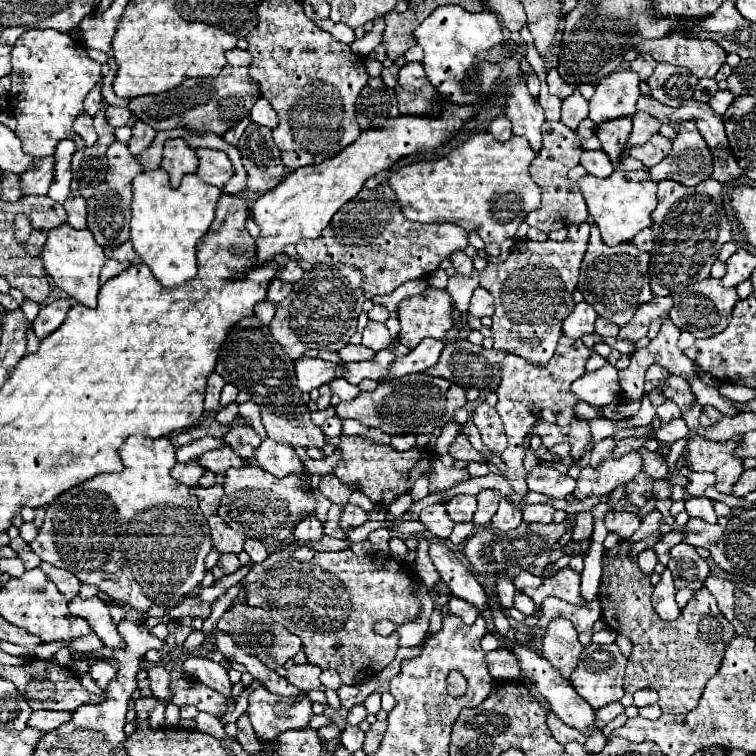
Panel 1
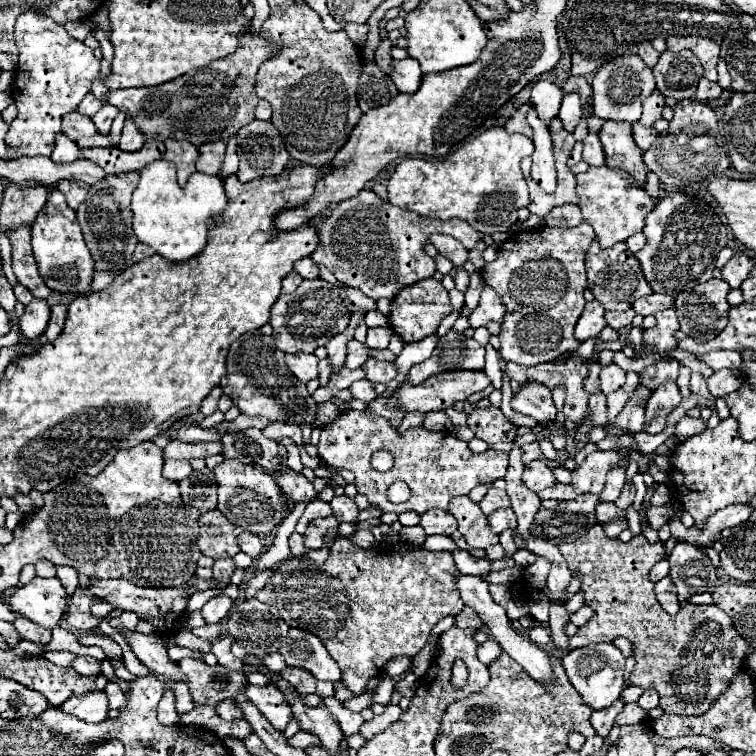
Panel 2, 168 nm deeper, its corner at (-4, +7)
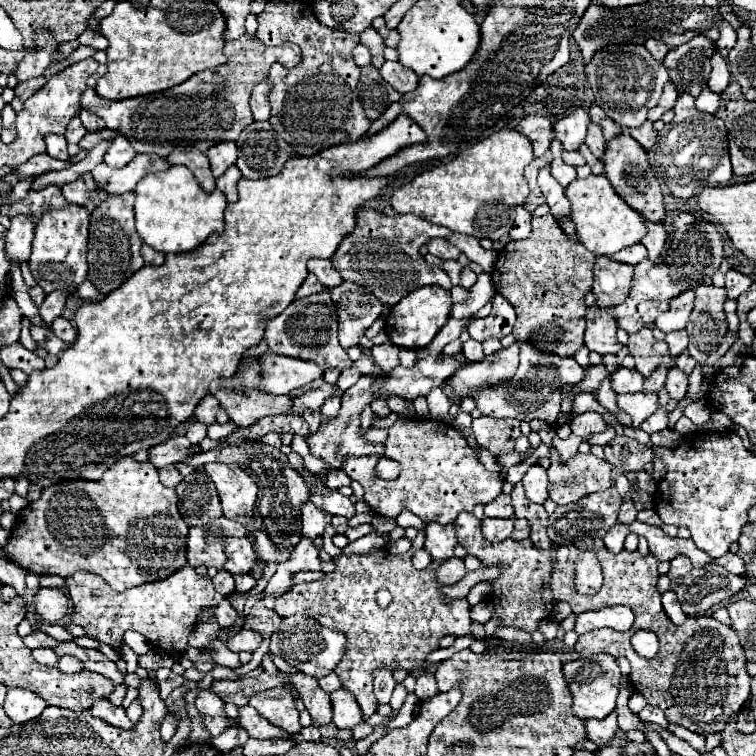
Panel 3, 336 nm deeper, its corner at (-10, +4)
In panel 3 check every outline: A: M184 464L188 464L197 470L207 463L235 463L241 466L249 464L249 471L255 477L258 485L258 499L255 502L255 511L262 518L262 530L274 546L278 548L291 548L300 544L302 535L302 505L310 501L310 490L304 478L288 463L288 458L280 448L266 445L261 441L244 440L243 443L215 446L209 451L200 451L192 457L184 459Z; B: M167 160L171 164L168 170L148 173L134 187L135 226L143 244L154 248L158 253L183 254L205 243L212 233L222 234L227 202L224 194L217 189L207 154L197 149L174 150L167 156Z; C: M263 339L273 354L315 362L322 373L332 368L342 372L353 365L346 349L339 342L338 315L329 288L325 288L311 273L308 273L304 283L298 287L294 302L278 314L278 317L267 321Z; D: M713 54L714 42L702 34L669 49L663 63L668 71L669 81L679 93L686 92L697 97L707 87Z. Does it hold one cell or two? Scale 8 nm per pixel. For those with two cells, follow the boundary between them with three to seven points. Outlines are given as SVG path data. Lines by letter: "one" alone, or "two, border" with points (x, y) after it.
A: one
B: two, border (171, 165), (179, 164), (185, 166), (206, 191), (210, 192), (216, 189)
C: two, border (325, 289), (316, 294), (296, 298)
D: one

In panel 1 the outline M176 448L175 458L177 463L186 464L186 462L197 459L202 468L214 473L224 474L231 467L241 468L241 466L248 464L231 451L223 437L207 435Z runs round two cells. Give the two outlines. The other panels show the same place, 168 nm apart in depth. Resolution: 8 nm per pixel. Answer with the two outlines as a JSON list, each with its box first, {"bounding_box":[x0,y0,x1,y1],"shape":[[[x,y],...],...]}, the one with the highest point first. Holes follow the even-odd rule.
[{"bounding_box":[175,436,227,463],"shape":[[[203,436],[195,439],[192,443],[184,444],[183,446],[176,447],[175,458],[177,463],[190,462],[202,456],[208,450],[214,450],[227,446],[223,437]]]},{"bounding_box":[197,446,247,473],"shape":[[[222,446],[221,448],[208,450],[204,452],[202,456],[197,458],[198,464],[205,468],[205,470],[211,470],[214,473],[226,472],[226,470],[234,468],[241,468],[241,466],[247,465],[244,459],[237,457],[237,454],[231,451],[228,446]]]}]

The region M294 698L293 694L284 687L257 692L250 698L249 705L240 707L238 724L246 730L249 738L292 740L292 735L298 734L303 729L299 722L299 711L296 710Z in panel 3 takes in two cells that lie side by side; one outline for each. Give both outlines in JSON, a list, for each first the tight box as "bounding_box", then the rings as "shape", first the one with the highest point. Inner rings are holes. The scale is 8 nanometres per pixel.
[{"bounding_box":[249,687,303,734],"shape":[[[284,687],[270,688],[253,694],[249,705],[270,724],[290,734],[298,734],[303,727],[299,722],[299,711],[296,710],[294,698]]]},{"bounding_box":[238,706,292,740],"shape":[[[242,706],[239,711],[238,724],[242,726],[249,738],[255,738],[258,740],[274,740],[284,739],[292,740],[292,735],[274,724],[270,724],[266,718],[264,718],[256,709],[252,706]]]}]

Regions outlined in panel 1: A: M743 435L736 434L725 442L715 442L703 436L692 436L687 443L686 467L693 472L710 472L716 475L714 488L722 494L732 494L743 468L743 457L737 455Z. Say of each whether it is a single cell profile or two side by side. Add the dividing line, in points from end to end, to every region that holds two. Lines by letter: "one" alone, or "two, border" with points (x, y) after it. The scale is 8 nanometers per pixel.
A: one

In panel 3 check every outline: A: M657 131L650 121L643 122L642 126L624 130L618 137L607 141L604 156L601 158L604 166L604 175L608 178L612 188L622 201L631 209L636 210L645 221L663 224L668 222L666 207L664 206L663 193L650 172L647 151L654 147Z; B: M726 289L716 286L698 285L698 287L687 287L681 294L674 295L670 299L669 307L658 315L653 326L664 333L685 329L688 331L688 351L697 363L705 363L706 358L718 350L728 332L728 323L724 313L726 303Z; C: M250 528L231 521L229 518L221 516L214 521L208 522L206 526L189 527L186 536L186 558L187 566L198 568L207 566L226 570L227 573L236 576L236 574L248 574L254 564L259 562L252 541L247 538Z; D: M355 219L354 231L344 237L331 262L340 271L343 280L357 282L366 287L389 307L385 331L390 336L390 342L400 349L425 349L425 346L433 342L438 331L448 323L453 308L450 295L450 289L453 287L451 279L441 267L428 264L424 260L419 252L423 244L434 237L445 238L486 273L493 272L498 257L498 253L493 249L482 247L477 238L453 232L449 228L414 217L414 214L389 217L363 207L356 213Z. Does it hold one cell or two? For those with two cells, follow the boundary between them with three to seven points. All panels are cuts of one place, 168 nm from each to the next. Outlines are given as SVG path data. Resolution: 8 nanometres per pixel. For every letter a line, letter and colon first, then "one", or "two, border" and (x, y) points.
A: two, border (626, 130), (636, 141), (646, 151)
B: two, border (695, 287), (694, 305), (685, 323), (685, 328)
C: two, border (246, 537), (228, 536), (222, 542), (222, 552), (225, 556), (225, 561), (221, 568)
D: two, border (449, 291), (437, 284), (422, 285), (404, 295), (389, 308)

